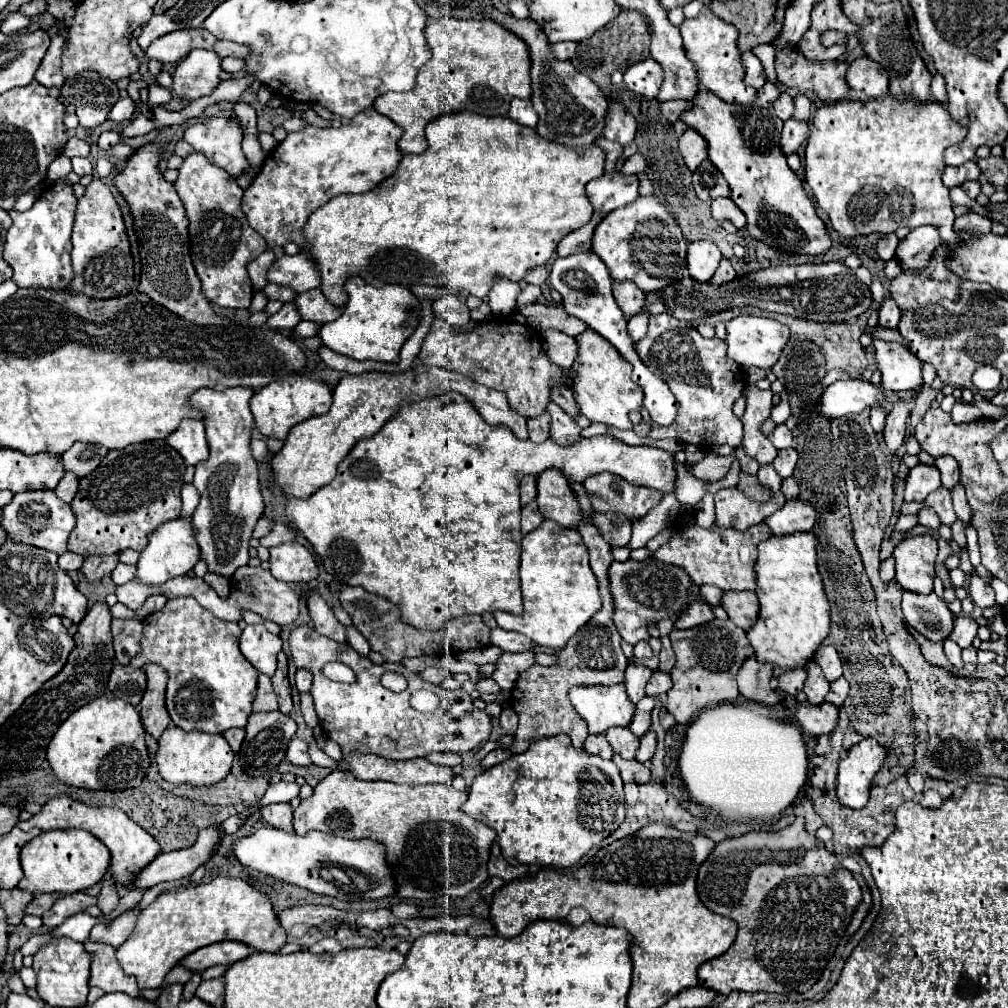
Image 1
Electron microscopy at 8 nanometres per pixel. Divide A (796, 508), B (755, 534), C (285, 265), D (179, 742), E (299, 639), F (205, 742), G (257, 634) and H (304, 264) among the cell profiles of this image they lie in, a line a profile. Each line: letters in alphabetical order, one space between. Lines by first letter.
A
B
C H
D F
E
G

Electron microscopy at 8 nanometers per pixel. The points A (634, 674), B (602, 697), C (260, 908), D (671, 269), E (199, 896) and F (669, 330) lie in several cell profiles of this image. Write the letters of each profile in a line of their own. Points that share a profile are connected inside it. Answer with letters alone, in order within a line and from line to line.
A
B
C E
D
F

